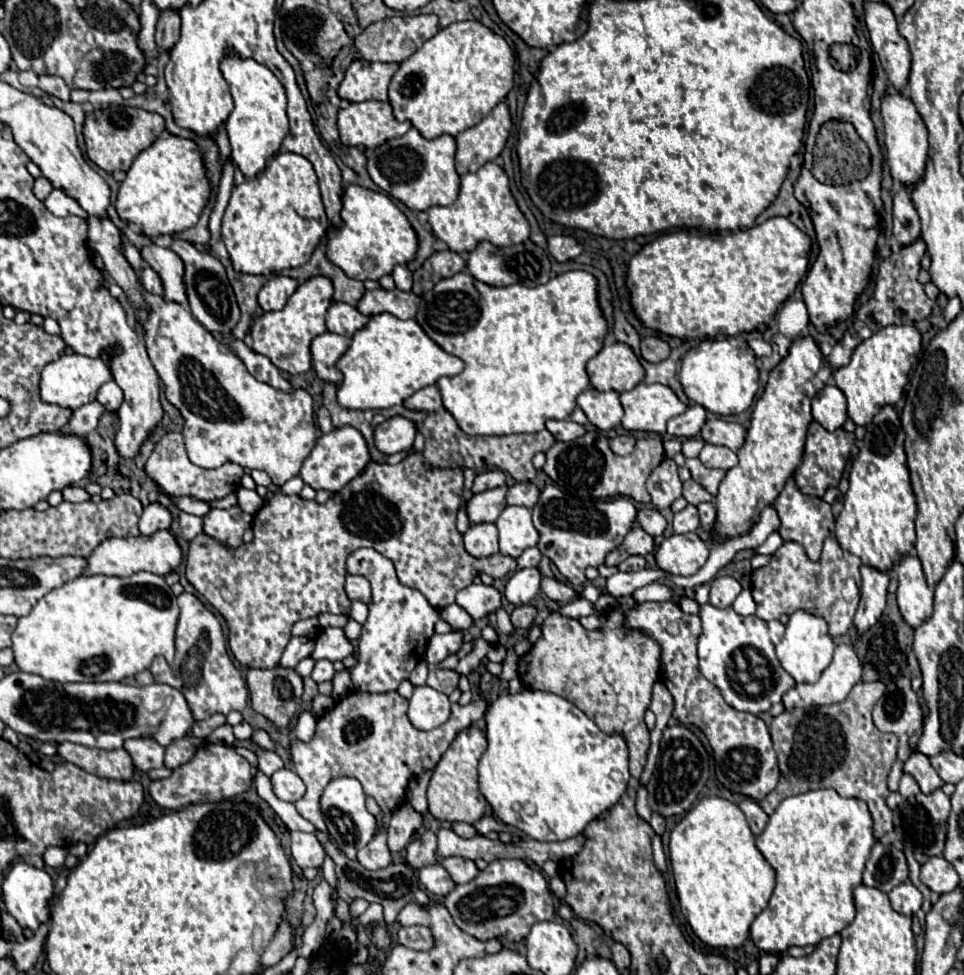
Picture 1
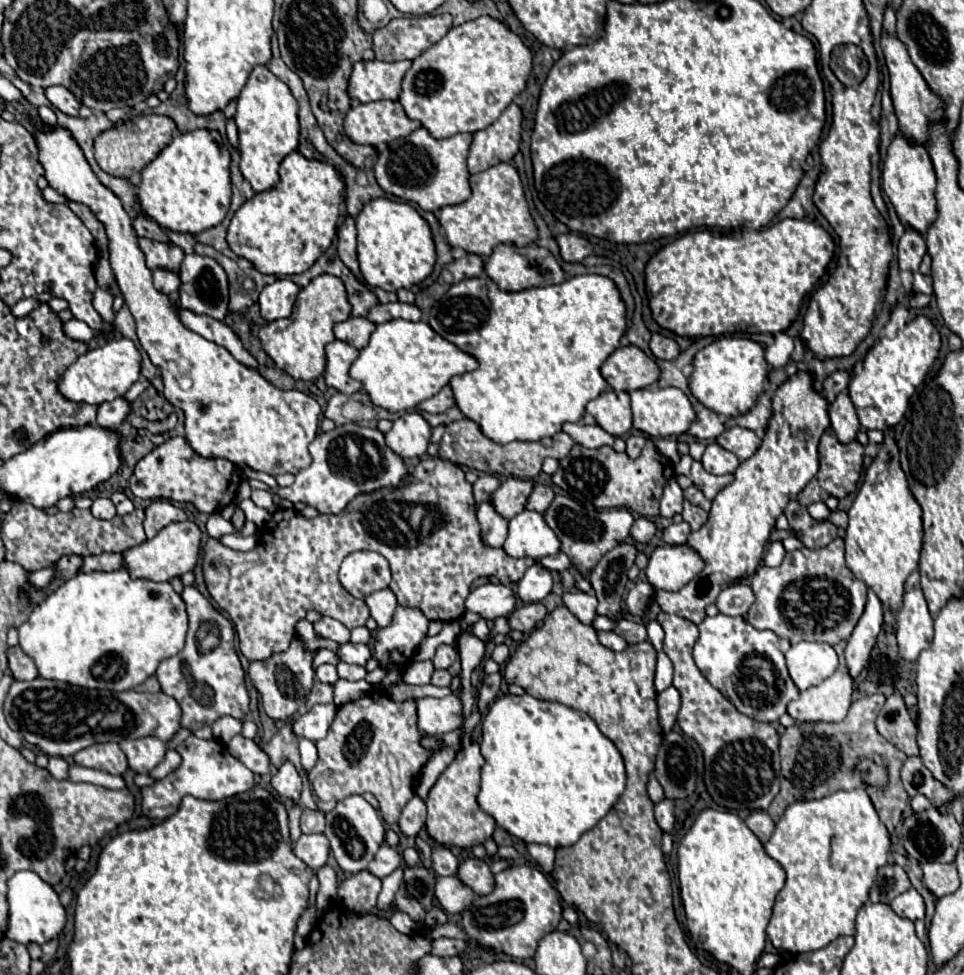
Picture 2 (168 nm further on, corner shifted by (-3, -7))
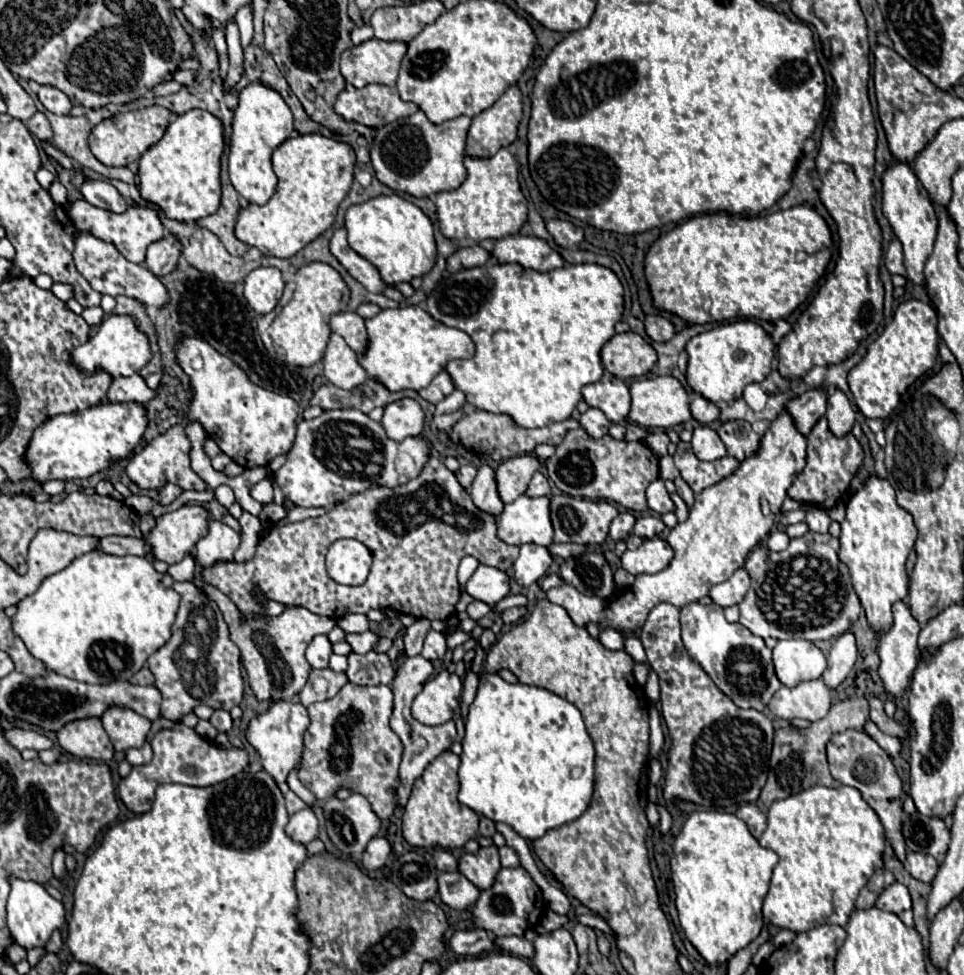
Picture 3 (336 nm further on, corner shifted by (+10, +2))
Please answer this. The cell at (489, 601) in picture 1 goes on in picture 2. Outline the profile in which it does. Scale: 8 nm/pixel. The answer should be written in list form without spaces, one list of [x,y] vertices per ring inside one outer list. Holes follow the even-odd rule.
[[[482,584],[470,592],[466,600],[466,610],[478,612],[484,620],[496,620],[508,616],[516,608],[516,594],[504,584]]]

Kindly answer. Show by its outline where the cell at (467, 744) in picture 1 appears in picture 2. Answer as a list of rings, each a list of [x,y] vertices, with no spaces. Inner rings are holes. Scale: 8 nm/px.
[[[476,742],[456,752],[454,762],[440,774],[436,784],[430,788],[430,794],[426,798],[428,806],[428,818],[426,818],[426,830],[432,840],[436,840],[442,846],[458,846],[458,848],[472,848],[476,844],[484,844],[494,832],[494,818],[484,814],[476,802],[478,790],[480,790],[480,770],[482,770],[484,758],[480,754],[480,748]]]

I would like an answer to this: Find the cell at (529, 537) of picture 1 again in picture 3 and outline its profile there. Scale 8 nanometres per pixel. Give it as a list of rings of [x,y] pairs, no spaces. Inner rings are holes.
[[[521,495],[513,503],[507,503],[503,513],[499,515],[499,525],[497,525],[497,537],[509,545],[551,545],[553,543],[553,527],[549,519],[549,497],[527,497]]]

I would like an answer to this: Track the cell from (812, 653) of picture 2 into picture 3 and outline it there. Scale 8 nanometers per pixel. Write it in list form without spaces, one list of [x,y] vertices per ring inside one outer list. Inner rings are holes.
[[[803,639],[779,641],[773,649],[773,663],[777,677],[785,687],[817,679],[825,671],[823,651],[815,643]]]

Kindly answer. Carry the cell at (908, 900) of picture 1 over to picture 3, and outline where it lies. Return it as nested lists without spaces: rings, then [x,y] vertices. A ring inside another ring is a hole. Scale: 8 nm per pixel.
[[[893,883],[889,885],[877,899],[875,903],[879,909],[883,911],[891,911],[891,913],[901,913],[905,909],[911,909],[911,897],[909,897],[909,889],[901,883]]]

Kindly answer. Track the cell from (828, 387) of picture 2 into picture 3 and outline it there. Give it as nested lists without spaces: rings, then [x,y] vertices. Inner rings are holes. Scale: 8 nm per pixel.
[[[817,387],[809,389],[799,397],[793,397],[787,405],[787,413],[793,417],[797,429],[803,435],[809,435],[811,427],[819,421],[819,417],[825,415],[825,401],[827,401],[827,391]]]

